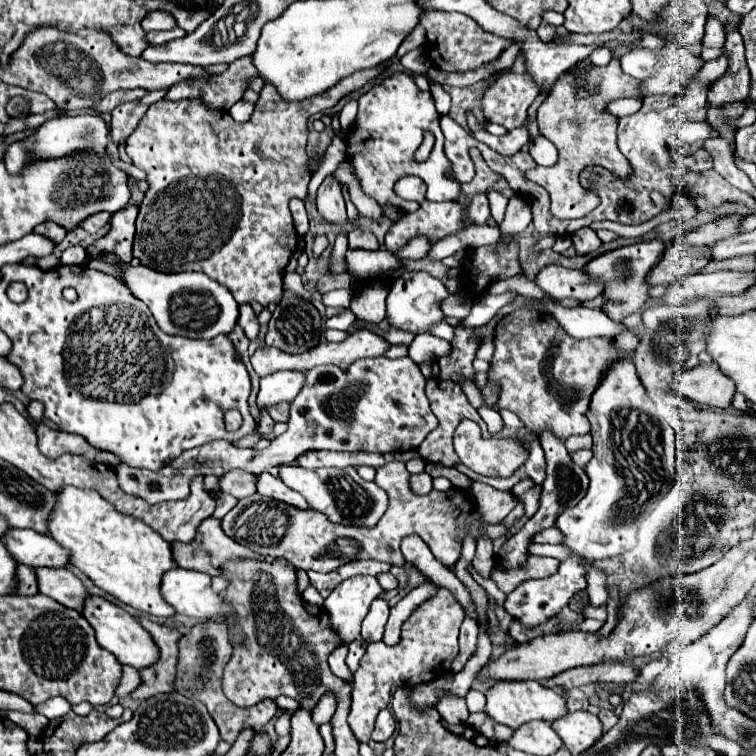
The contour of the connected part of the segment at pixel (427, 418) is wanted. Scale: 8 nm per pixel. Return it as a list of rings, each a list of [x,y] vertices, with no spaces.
[[[357,359],[347,369],[321,365],[307,371],[307,381],[301,393],[291,403],[287,431],[271,441],[263,451],[239,449],[227,441],[189,449],[159,471],[135,469],[129,465],[115,467],[119,485],[125,493],[145,499],[149,505],[161,501],[177,501],[189,497],[189,481],[197,473],[223,475],[231,469],[245,469],[261,475],[279,465],[291,465],[305,451],[369,451],[397,453],[417,449],[423,439],[437,427],[437,417],[425,395],[425,377],[419,365],[409,359]]]

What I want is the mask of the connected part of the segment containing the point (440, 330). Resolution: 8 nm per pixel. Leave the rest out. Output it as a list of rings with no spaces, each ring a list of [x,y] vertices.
[[[439,321],[437,325],[429,327],[429,333],[435,335],[435,337],[439,337],[439,339],[445,339],[445,341],[451,341],[453,339],[453,327],[447,325],[445,321]]]

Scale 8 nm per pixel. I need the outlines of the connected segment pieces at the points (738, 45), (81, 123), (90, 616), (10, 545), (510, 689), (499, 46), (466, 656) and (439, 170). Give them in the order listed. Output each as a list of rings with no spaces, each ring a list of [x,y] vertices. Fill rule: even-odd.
[[[737,31],[727,33],[725,53],[729,55],[727,73],[709,87],[707,103],[709,107],[725,107],[733,103],[743,103],[749,95],[749,67],[745,63],[743,37]]]
[[[97,115],[59,117],[59,119],[51,119],[45,125],[41,125],[31,137],[9,145],[9,149],[5,153],[5,165],[7,165],[9,173],[17,173],[23,169],[23,165],[27,165],[33,159],[41,159],[41,157],[59,159],[59,157],[65,157],[65,155],[77,151],[79,147],[83,151],[91,147],[97,153],[105,153],[105,145],[107,145],[107,125],[101,117],[97,117]]]
[[[89,597],[89,601],[85,603],[83,617],[93,625],[95,633],[97,633],[97,641],[103,645],[103,649],[113,653],[121,665],[129,665],[135,669],[147,669],[157,663],[159,651],[157,651],[157,645],[155,645],[151,633],[145,631],[143,625],[125,609],[113,605],[111,601],[105,601],[103,597]]]
[[[9,529],[5,547],[19,563],[27,567],[65,569],[71,565],[71,553],[67,549],[63,549],[49,535],[41,535],[31,529]]]
[[[505,681],[493,685],[487,693],[487,715],[491,715],[497,723],[503,723],[511,729],[517,729],[529,721],[555,721],[559,717],[565,717],[569,713],[567,701],[563,695],[559,695],[553,689],[543,687],[537,681]]]
[[[429,11],[421,25],[427,29],[427,43],[425,49],[429,53],[429,59],[445,71],[469,71],[477,69],[487,61],[497,59],[511,41],[505,41],[503,37],[493,37],[491,33],[485,33],[473,19],[465,17],[463,13],[445,13],[445,11]]]
[[[465,617],[461,625],[461,635],[459,635],[459,655],[451,663],[451,673],[463,671],[465,663],[475,655],[477,649],[477,637],[479,637],[479,627],[473,619]]]
[[[393,73],[381,85],[375,85],[369,93],[361,95],[357,123],[347,139],[347,155],[351,155],[351,163],[367,195],[371,195],[379,205],[395,205],[407,213],[413,213],[419,209],[419,203],[405,201],[393,191],[395,181],[403,175],[417,175],[429,183],[429,201],[455,201],[459,197],[459,183],[445,175],[451,165],[443,155],[443,141],[439,113],[435,111],[431,93],[421,91],[411,75]],[[425,131],[433,131],[437,141],[429,159],[425,163],[417,163],[413,153],[421,145]]]

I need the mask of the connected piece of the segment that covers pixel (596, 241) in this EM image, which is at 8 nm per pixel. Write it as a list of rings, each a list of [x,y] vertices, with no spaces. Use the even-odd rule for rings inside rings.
[[[583,227],[583,229],[575,231],[575,233],[571,235],[571,239],[573,239],[573,245],[575,245],[575,253],[577,253],[577,255],[589,255],[589,253],[593,253],[595,249],[601,247],[601,239],[599,239],[599,237],[595,235],[595,231],[589,229],[589,227]]]

